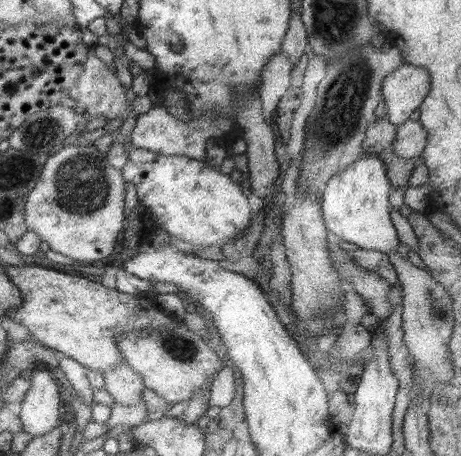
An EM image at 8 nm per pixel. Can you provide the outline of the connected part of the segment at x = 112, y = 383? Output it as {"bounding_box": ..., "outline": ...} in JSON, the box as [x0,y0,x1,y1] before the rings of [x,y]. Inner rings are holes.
{"bounding_box":[103,364,145,404],"outline":[[[127,364],[112,366],[103,372],[103,389],[111,394],[114,402],[134,404],[138,400],[145,401],[142,377]]]}

